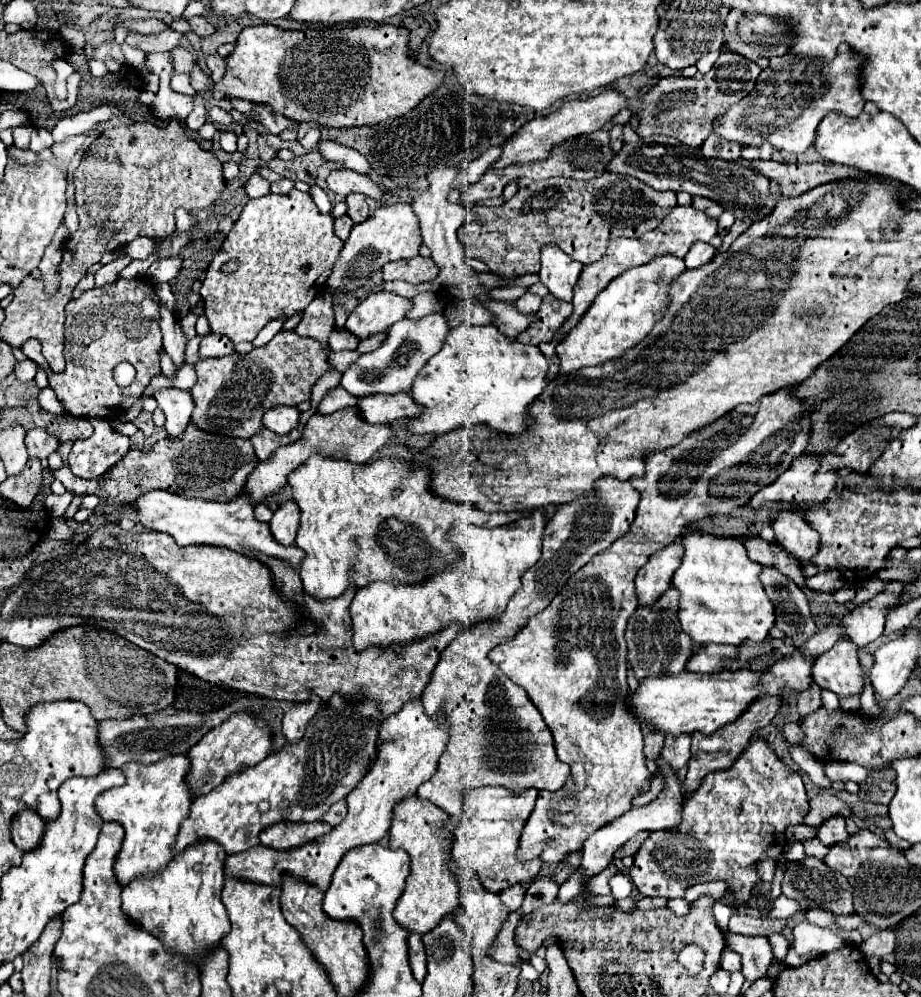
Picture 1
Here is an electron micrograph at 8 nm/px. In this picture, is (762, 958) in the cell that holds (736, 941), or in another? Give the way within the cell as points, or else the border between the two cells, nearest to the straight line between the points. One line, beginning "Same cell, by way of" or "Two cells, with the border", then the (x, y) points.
Same cell, by way of (763, 954)

